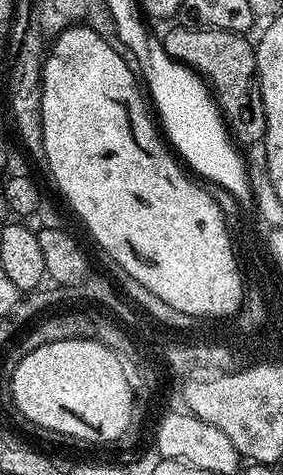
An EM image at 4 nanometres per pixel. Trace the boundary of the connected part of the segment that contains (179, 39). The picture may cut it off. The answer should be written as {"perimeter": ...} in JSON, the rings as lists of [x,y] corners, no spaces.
{"perimeter":[[[194,25],[175,26],[161,34],[165,52],[175,62],[194,70],[215,99],[227,128],[227,133],[240,147],[262,142],[267,135],[265,104],[259,91],[259,69],[255,46],[250,37],[234,34],[231,30],[209,30]]]}

